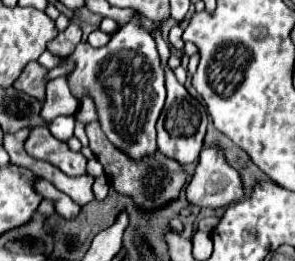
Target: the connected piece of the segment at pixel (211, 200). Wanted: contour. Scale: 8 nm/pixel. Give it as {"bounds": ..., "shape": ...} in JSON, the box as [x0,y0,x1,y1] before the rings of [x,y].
{"bounds":[185,149,243,209],"shape":[[[203,149],[197,169],[185,185],[187,203],[201,209],[217,209],[239,201],[243,195],[241,175],[225,161],[221,149]]]}

